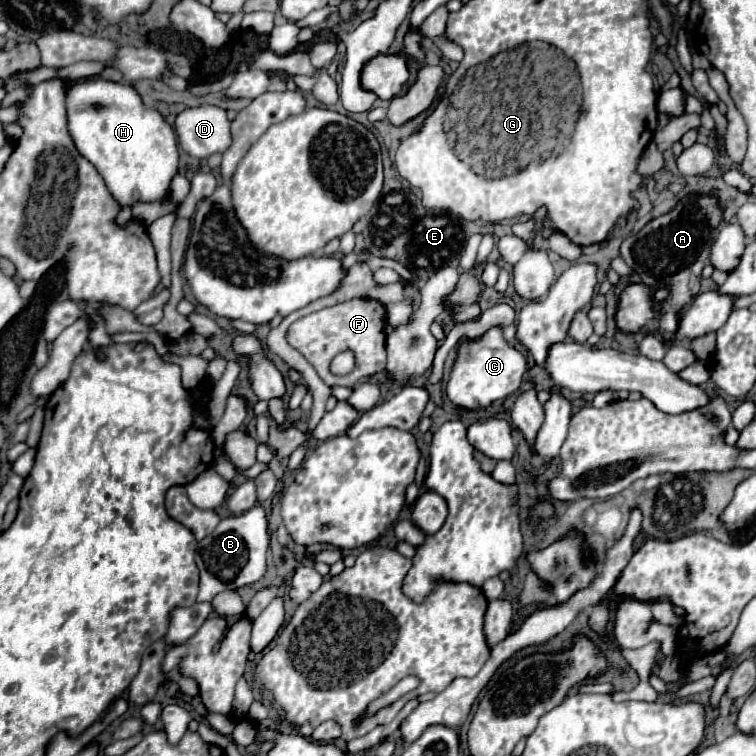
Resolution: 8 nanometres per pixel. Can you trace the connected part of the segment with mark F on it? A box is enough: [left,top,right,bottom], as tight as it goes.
[286,297,386,389]

